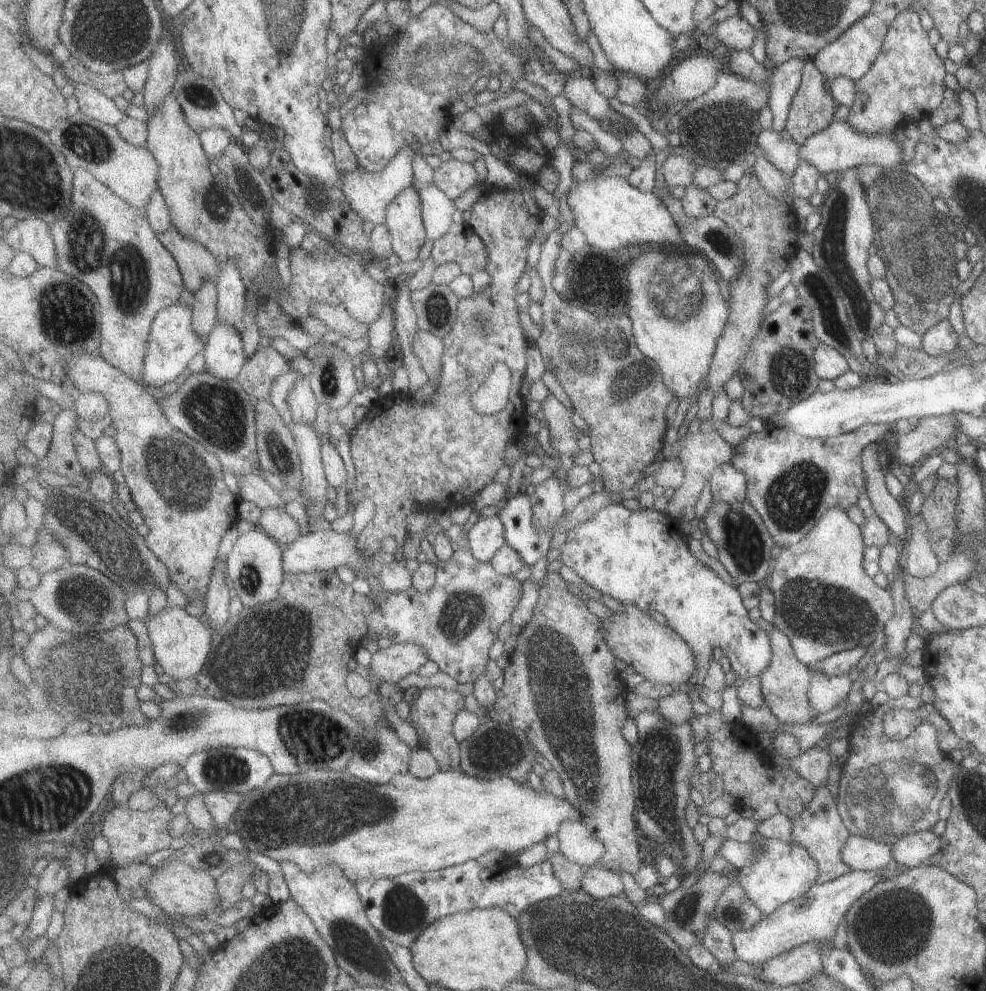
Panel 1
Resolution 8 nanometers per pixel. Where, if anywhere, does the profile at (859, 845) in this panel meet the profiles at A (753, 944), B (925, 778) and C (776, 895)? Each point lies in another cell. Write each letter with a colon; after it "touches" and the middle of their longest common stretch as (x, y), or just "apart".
A: touches (866, 870)
B: touches (871, 837)
C: apart

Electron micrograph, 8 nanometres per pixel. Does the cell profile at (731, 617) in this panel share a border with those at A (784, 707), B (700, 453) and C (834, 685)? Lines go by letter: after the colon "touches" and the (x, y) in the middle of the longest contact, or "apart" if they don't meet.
A: touches (772, 653)
B: touches (671, 515)
C: apart

